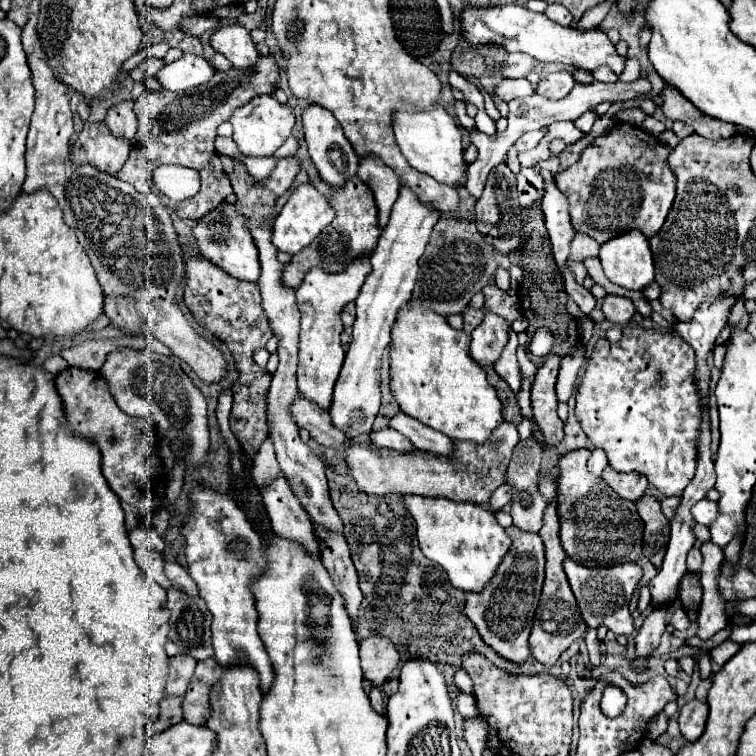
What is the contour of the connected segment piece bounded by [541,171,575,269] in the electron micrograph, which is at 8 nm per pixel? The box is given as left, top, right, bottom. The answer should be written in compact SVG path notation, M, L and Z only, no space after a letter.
M541 171L545 177L545 197L541 201L541 211L545 215L545 227L549 231L549 239L553 245L553 257L563 269L567 263L569 255L569 243L575 235L575 229L569 219L569 209L567 209L567 199L565 195L555 187L553 175L549 171Z

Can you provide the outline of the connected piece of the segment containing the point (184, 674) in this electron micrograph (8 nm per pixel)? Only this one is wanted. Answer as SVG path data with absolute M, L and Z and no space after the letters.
M175 655L169 659L169 675L167 675L167 695L185 695L193 673L197 667L197 659L193 659L191 655Z

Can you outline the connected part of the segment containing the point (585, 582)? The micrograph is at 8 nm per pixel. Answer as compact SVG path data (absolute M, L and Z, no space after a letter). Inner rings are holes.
M565 559L563 567L565 567L567 579L571 583L571 589L577 597L581 617L585 619L585 623L589 627L607 625L617 635L631 635L635 631L635 623L633 623L631 613L629 613L629 599L633 595L635 585L639 583L639 579L643 575L643 571L637 563L615 565L615 567L609 567L609 569L605 569L605 567L589 569L589 567L575 563L573 559Z

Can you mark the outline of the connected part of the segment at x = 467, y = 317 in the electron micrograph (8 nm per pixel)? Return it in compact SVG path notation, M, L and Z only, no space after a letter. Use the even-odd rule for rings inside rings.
M467 305L461 315L463 315L463 321L465 321L465 327L463 327L465 333L471 333L483 321L483 309L475 309L471 305Z

